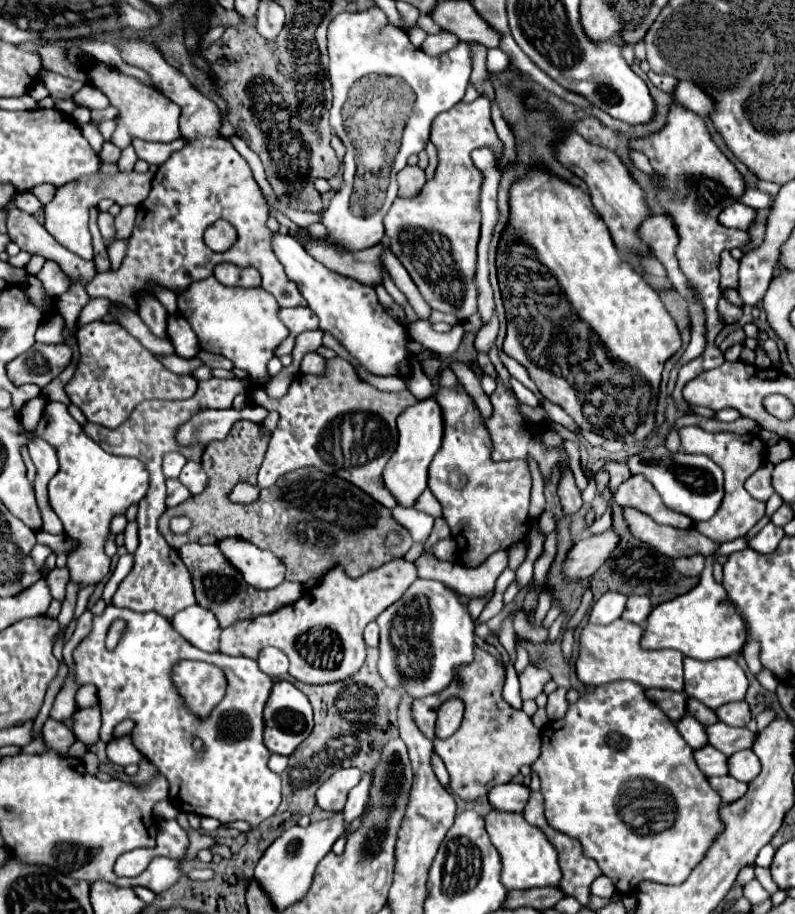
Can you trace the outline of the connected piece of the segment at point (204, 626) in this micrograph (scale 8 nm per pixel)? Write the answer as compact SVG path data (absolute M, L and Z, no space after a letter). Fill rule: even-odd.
M190 605L188 609L182 609L172 619L174 629L192 645L196 645L202 651L218 651L218 637L220 637L220 625L212 611L206 611L204 607Z

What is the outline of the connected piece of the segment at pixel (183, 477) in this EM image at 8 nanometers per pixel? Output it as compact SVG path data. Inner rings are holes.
M188 461L188 463L184 465L184 469L182 469L182 473L180 473L178 479L186 483L186 487L190 489L192 495L202 493L204 487L206 487L206 473L202 471L200 463L194 463L194 461Z

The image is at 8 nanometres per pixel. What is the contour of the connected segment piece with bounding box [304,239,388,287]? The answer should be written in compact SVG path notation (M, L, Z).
M312 239L312 243L304 245L306 251L318 259L324 267L344 277L356 279L368 287L378 287L384 283L386 265L382 261L382 253L388 243L378 243L376 247L356 251L356 253L340 253L334 247L328 247L320 239Z

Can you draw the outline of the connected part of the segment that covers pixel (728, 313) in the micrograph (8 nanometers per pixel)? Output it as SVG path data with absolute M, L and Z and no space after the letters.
M720 297L718 313L726 319L726 323L736 323L736 321L742 317L742 307L736 307L736 305L728 303L724 297Z

